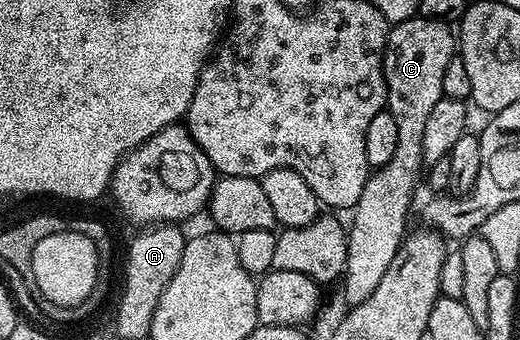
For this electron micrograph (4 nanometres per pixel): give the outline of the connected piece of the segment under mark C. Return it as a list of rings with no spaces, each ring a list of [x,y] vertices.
[[[414,16],[405,21],[397,21],[389,28],[388,42],[384,48],[384,82],[388,99],[386,111],[394,115],[398,123],[398,143],[390,163],[380,169],[369,172],[366,187],[358,195],[358,203],[351,210],[352,226],[347,226],[348,254],[346,267],[342,274],[344,281],[345,306],[366,303],[378,287],[386,267],[400,250],[400,242],[406,236],[404,220],[408,217],[408,208],[412,205],[412,196],[416,193],[416,180],[421,180],[425,168],[422,151],[422,135],[426,135],[426,122],[430,111],[444,96],[442,75],[450,59],[457,56],[458,41],[443,21]]]

